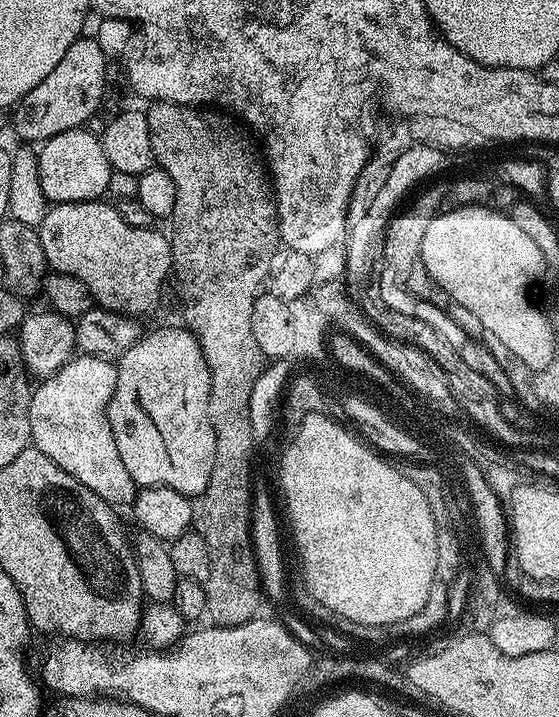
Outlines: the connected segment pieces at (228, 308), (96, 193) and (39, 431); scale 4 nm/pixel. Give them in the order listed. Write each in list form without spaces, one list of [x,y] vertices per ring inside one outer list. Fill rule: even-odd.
[[[169,100],[152,102],[147,107],[150,146],[155,163],[164,168],[170,178],[174,178],[170,243],[174,280],[176,276],[177,282],[180,283],[180,292],[184,295],[183,323],[200,341],[200,349],[210,370],[208,417],[216,435],[216,453],[214,470],[210,470],[210,482],[202,497],[202,535],[210,550],[212,561],[208,577],[202,583],[207,612],[216,612],[216,616],[220,616],[220,625],[225,625],[228,622],[244,620],[248,613],[254,614],[262,608],[260,570],[256,564],[251,538],[254,472],[248,463],[254,459],[254,452],[246,446],[232,446],[232,430],[238,434],[238,430],[246,428],[246,396],[257,391],[256,383],[266,372],[260,365],[254,333],[249,332],[251,322],[248,320],[248,310],[254,308],[254,302],[262,292],[260,283],[269,275],[271,260],[281,243],[280,220],[276,216],[277,203],[273,185],[269,180],[269,169],[261,153],[260,156],[256,153],[256,148],[252,145],[253,137],[231,115],[220,110],[209,110],[204,106],[172,104]]]
[[[81,126],[62,130],[48,137],[47,140],[39,145],[36,161],[38,162],[42,194],[45,201],[51,202],[53,205],[83,204],[86,200],[99,201],[108,191],[108,183],[113,169],[106,158],[101,137],[88,132],[87,127]]]
[[[76,354],[52,376],[41,379],[39,384],[33,391],[30,402],[31,443],[42,454],[49,456],[59,468],[66,470],[66,474],[82,482],[82,486],[94,490],[94,494],[101,496],[107,504],[131,505],[136,498],[138,485],[134,478],[130,478],[130,470],[126,470],[126,465],[122,463],[118,446],[114,446],[114,434],[108,421],[108,403],[116,385],[116,364],[101,356]]]

